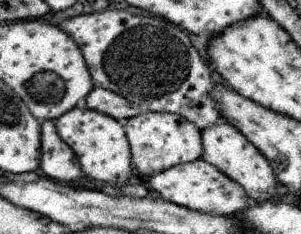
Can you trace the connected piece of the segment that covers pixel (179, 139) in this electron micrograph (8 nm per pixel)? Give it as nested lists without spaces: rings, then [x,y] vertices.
[[[143,111],[122,124],[130,145],[132,165],[148,178],[167,168],[186,164],[202,157],[200,129],[178,114]]]

